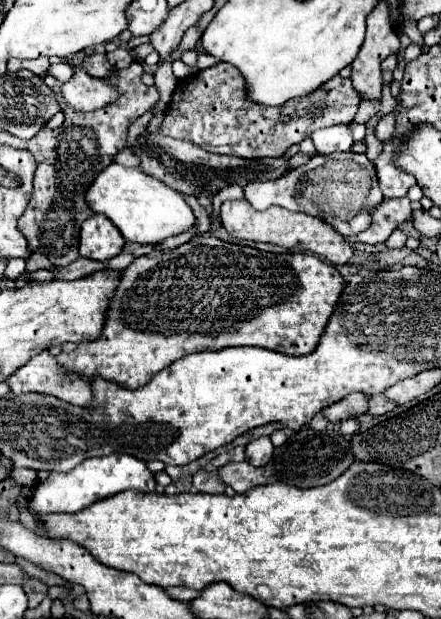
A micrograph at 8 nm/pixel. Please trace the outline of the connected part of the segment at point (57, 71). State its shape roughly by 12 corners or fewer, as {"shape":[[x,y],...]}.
{"shape":[[68,63],[50,65],[50,69],[40,75],[52,75],[58,81],[68,81],[72,77],[72,67]]}

